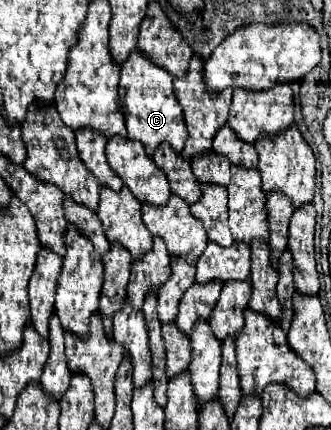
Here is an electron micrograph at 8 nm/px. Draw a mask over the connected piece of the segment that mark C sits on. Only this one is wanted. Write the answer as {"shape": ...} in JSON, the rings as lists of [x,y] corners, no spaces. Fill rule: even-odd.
{"shape":[[[138,48],[130,52],[126,62],[120,68],[120,104],[126,116],[126,130],[130,140],[140,140],[146,146],[146,152],[152,156],[160,142],[170,142],[176,152],[182,150],[186,142],[186,122],[182,118],[182,108],[172,88],[172,74],[154,64]]]}

